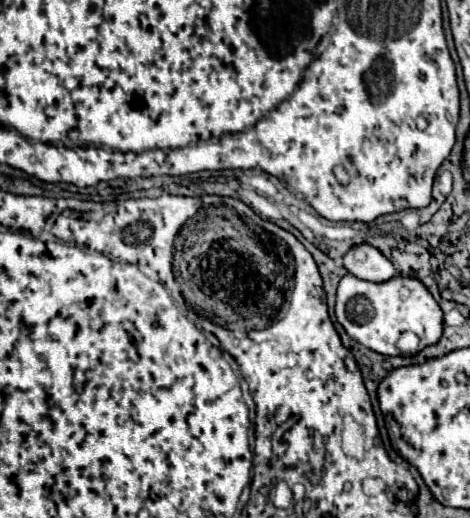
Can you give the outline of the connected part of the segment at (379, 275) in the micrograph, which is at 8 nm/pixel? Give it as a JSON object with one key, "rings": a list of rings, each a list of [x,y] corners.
{"rings":[[[368,244],[354,246],[344,256],[344,266],[356,278],[368,280],[368,282],[376,282],[376,284],[398,276],[394,264],[378,248],[368,246]]]}

